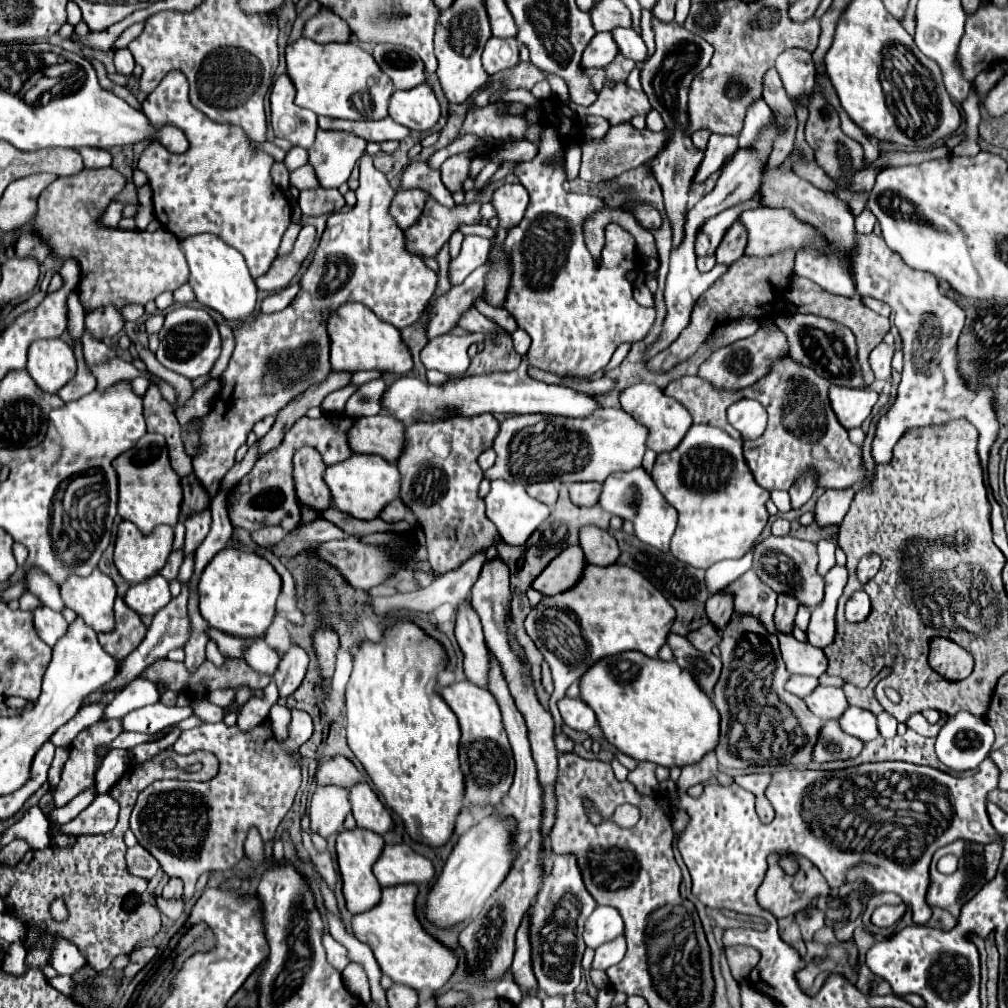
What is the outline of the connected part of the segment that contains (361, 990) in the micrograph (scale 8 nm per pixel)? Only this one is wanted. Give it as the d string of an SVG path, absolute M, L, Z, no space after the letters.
M350 963L344 971L342 971L342 979L346 989L356 995L360 1001L368 1003L370 1001L370 987L368 987L368 977L364 973L364 969L356 963Z

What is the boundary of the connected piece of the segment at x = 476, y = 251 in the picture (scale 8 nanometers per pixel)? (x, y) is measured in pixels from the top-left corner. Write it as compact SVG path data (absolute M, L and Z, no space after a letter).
M478 235L464 237L460 255L456 259L452 259L452 263L450 263L452 285L462 283L474 269L484 265L488 261L490 247L492 247L490 239L484 239L484 237L478 237Z

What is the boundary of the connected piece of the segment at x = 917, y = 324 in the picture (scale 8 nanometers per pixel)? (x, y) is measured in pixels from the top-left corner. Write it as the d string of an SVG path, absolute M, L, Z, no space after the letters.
M856 233L854 241L854 247L848 251L848 261L856 291L892 307L894 323L904 343L904 371L898 397L878 421L876 429L872 449L876 463L890 463L892 449L906 429L944 425L954 419L968 419L978 429L978 457L986 461L990 445L998 435L998 421L992 409L992 391L988 387L972 391L958 375L956 341L964 327L964 311L940 291L938 279L932 273L910 269L898 253L888 249L880 235Z

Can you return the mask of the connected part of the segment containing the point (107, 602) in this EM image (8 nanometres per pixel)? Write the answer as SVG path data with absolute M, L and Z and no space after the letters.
M94 569L90 577L68 577L60 585L60 595L64 605L74 609L88 627L94 631L112 631L116 585L100 569Z

